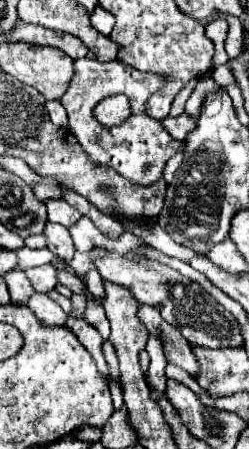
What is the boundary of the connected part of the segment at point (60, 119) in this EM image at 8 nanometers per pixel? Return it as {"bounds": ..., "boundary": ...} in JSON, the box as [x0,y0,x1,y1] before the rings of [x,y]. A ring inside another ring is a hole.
{"bounds":[46,100,64,126],"boundary":[[[52,100],[52,102],[46,102],[46,108],[50,114],[50,120],[56,126],[64,126],[64,106],[58,100]]]}

